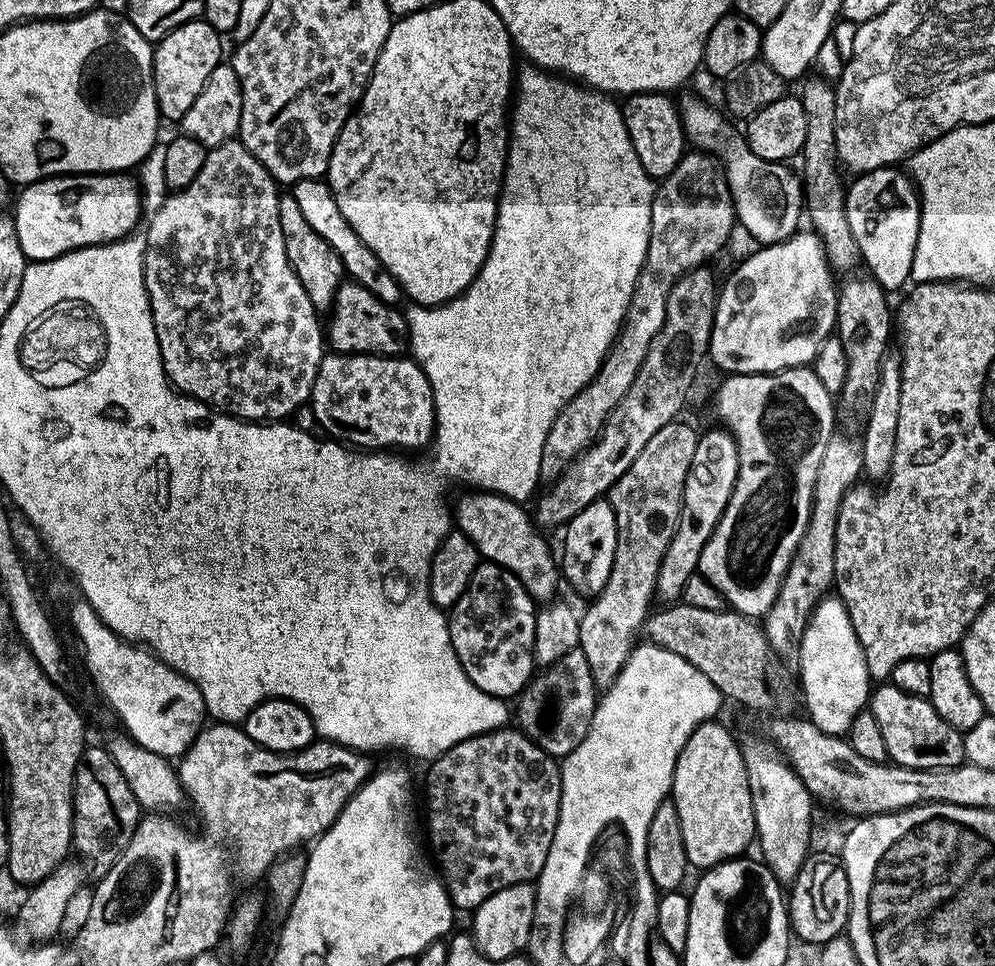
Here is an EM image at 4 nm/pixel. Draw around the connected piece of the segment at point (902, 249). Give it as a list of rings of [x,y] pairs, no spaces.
[[[893,166],[861,172],[853,179],[856,180],[853,184],[847,185],[844,193],[846,222],[850,222],[854,242],[858,242],[860,260],[889,294],[895,294],[912,280],[914,250],[918,246],[920,225],[920,193],[916,191],[911,175],[900,170]]]

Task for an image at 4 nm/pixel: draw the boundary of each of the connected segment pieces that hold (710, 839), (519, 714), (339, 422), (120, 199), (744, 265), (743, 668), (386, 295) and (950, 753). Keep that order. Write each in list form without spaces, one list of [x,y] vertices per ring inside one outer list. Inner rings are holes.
[[[715,719],[704,721],[694,730],[694,734],[690,734],[690,738],[686,742],[686,746],[682,746],[682,754],[678,754],[678,762],[674,766],[674,778],[672,779],[672,790],[670,798],[676,804],[678,810],[678,822],[682,822],[682,842],[686,846],[686,858],[689,865],[693,869],[707,870],[713,868],[716,864],[725,864],[728,860],[734,860],[745,855],[744,852],[748,847],[753,847],[756,840],[756,823],[754,822],[754,806],[750,802],[750,782],[746,778],[746,762],[740,753],[740,745],[737,737],[732,737],[732,732],[724,724],[716,724]]]
[[[579,650],[558,658],[541,672],[544,673],[541,676],[539,673],[519,693],[516,708],[514,704],[514,724],[546,755],[563,758],[572,753],[582,738],[586,738],[598,703],[598,689],[590,674],[590,662],[586,662],[586,655]]]
[[[332,352],[325,354],[318,366],[318,374],[314,378],[312,387],[312,399],[310,405],[316,415],[317,425],[325,428],[329,437],[335,438],[340,442],[347,442],[360,450],[404,450],[400,448],[424,448],[429,447],[430,441],[436,430],[436,407],[434,406],[434,394],[430,382],[426,378],[424,369],[415,360],[407,355],[402,356],[377,356],[366,352]]]
[[[90,172],[87,174],[65,174],[63,176],[48,176],[44,180],[39,180],[33,184],[25,184],[19,189],[20,197],[16,200],[16,212],[14,219],[16,221],[16,233],[20,249],[24,255],[25,261],[35,262],[38,260],[53,260],[59,256],[64,256],[72,252],[75,248],[89,248],[91,244],[109,244],[115,240],[122,239],[123,236],[131,236],[137,231],[136,223],[142,217],[142,189],[135,179],[131,180],[131,175],[122,172]]]
[[[797,230],[793,236],[786,240],[781,240],[779,244],[766,244],[757,247],[757,252],[752,252],[732,273],[728,276],[728,281],[721,283],[716,297],[716,313],[714,314],[714,326],[710,334],[710,346],[708,347],[708,356],[721,368],[721,373],[735,374],[738,376],[755,376],[757,372],[780,372],[784,368],[798,368],[811,365],[816,359],[818,350],[822,342],[830,335],[833,335],[836,326],[836,293],[838,291],[837,281],[834,279],[832,268],[828,265],[828,259],[824,253],[824,247],[819,236],[815,231]]]
[[[676,602],[666,609],[649,613],[641,627],[643,637],[659,648],[670,650],[690,662],[718,689],[725,701],[733,700],[758,712],[776,712],[777,717],[791,716],[802,704],[797,681],[788,677],[781,661],[773,654],[763,627],[751,617],[729,609],[714,611]]]
[[[327,179],[300,180],[291,185],[290,194],[294,202],[298,202],[306,222],[310,222],[310,226],[314,226],[314,230],[318,230],[318,234],[322,234],[322,238],[326,238],[326,242],[336,251],[338,258],[344,263],[345,273],[362,286],[366,286],[366,290],[370,290],[374,298],[382,298],[382,302],[393,306],[399,305],[399,300],[402,300],[400,283],[394,278],[394,274],[390,274],[390,270],[386,270],[386,266],[382,266],[378,254],[374,254],[374,250],[370,250],[370,246],[366,246],[366,242],[358,238],[354,226],[346,222],[342,210],[338,210],[338,202]]]
[[[880,682],[871,689],[867,711],[878,718],[888,760],[904,768],[953,768],[965,763],[964,737],[959,728],[950,726],[931,700],[898,690],[891,682]]]

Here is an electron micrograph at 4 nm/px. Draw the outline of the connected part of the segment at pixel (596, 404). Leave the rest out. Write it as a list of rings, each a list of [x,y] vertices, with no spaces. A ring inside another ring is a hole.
[[[685,151],[672,173],[656,184],[646,258],[634,282],[634,294],[630,294],[624,327],[598,374],[594,374],[591,382],[577,396],[570,398],[554,418],[542,450],[541,481],[558,479],[565,468],[571,466],[576,457],[600,435],[606,418],[614,406],[618,406],[626,390],[630,390],[630,382],[634,382],[634,374],[638,374],[638,366],[646,358],[646,350],[650,342],[654,342],[654,334],[658,334],[658,330],[662,330],[662,322],[666,322],[666,298],[670,298],[674,282],[678,282],[678,278],[686,275],[691,268],[707,265],[708,259],[727,242],[732,227],[735,229],[737,224],[732,195],[728,193],[721,165],[707,152]]]

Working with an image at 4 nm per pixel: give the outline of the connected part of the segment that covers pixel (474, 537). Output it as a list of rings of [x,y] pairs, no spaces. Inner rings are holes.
[[[472,490],[454,504],[454,524],[480,551],[487,563],[502,566],[513,572],[522,586],[531,594],[533,601],[552,602],[557,599],[560,584],[562,588],[562,568],[558,556],[552,553],[550,545],[544,541],[545,533],[538,527],[523,503],[500,496],[496,492]]]

